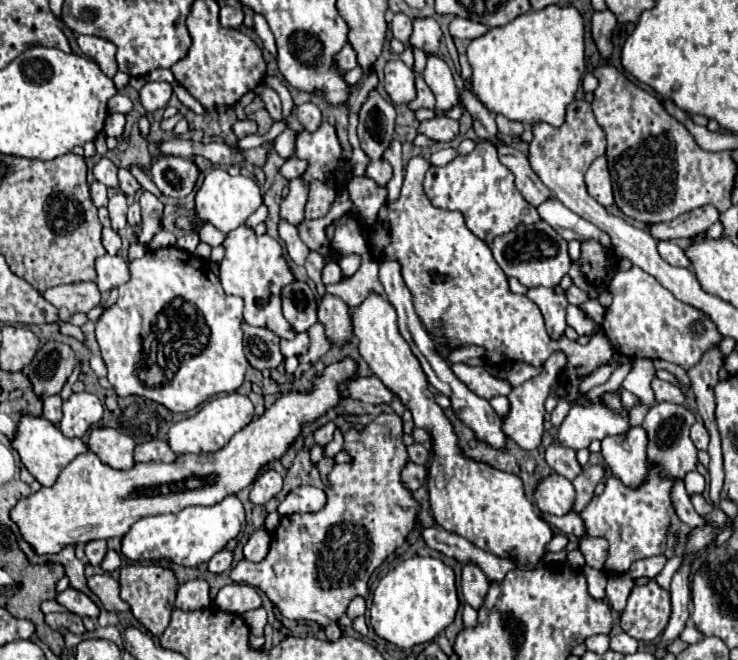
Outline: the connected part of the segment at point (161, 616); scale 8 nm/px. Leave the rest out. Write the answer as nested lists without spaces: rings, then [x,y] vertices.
[[[130,563],[120,569],[120,597],[130,605],[134,617],[154,637],[160,637],[170,623],[170,613],[174,609],[176,593],[178,593],[178,579],[176,579],[176,573],[168,567]]]

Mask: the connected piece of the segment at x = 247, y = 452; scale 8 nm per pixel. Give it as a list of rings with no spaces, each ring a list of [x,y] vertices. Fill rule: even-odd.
[[[346,359],[324,369],[324,375],[316,381],[314,393],[300,395],[290,391],[282,395],[264,415],[242,431],[238,431],[226,447],[206,455],[180,455],[174,463],[138,463],[132,469],[112,469],[104,465],[92,451],[78,455],[66,465],[52,487],[42,487],[26,499],[20,499],[10,517],[18,523],[22,537],[40,553],[58,553],[64,545],[88,543],[92,539],[124,537],[128,529],[148,515],[176,513],[190,505],[216,505],[228,495],[236,495],[248,487],[260,469],[280,459],[288,445],[298,437],[300,427],[334,407],[340,399],[338,383],[350,379],[356,371],[356,363]],[[198,477],[208,485],[190,489],[188,479]]]

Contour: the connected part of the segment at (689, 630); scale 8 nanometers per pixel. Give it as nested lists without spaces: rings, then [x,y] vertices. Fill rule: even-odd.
[[[688,621],[688,623],[686,623],[686,629],[684,629],[682,635],[680,635],[680,639],[686,641],[686,643],[698,643],[698,641],[704,639],[704,635],[702,635],[700,631],[696,631],[696,627],[694,627],[692,621]]]

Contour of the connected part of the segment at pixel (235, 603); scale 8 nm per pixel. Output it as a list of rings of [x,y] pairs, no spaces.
[[[230,583],[230,585],[222,587],[218,591],[214,603],[220,611],[234,613],[234,615],[242,615],[242,613],[262,605],[256,589],[252,585],[246,585],[246,583]]]

